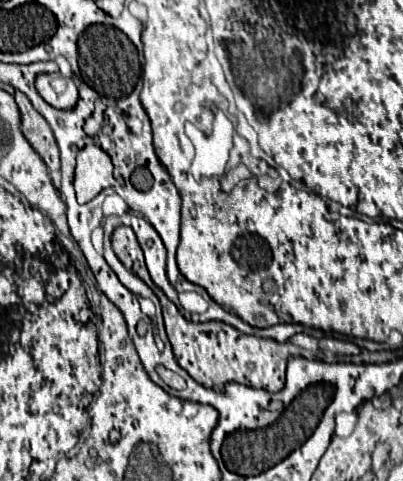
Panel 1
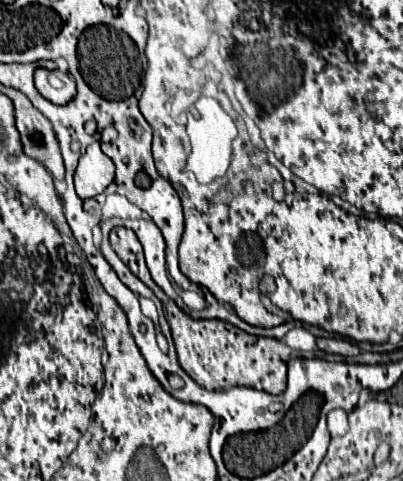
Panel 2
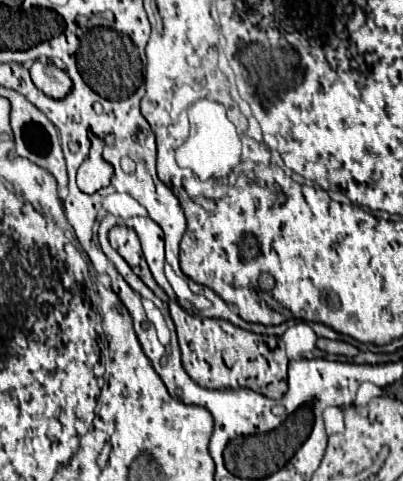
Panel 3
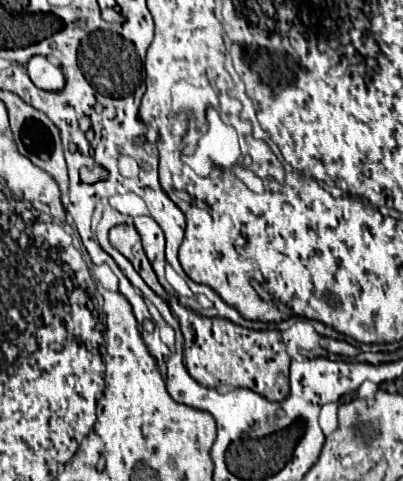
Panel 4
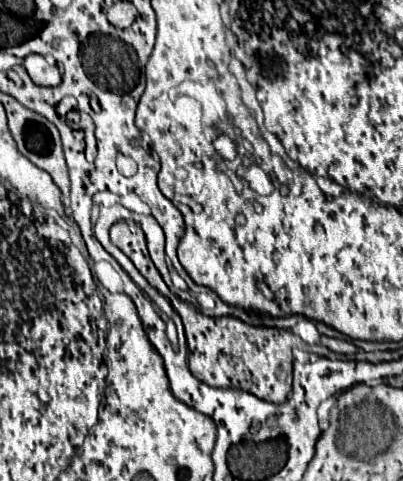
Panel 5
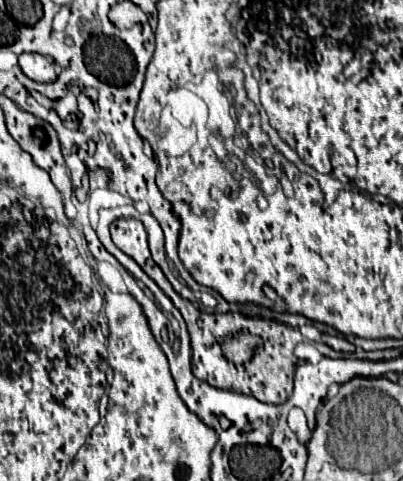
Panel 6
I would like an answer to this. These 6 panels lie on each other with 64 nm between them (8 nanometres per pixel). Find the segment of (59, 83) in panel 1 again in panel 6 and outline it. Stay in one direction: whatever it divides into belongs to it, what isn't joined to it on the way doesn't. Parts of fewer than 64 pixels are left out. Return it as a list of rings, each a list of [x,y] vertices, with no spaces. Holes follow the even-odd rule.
[[[24,52],[18,58],[18,66],[22,68],[22,72],[36,82],[52,82],[56,80],[56,70],[54,64],[50,60],[46,60],[40,54],[34,52]]]

